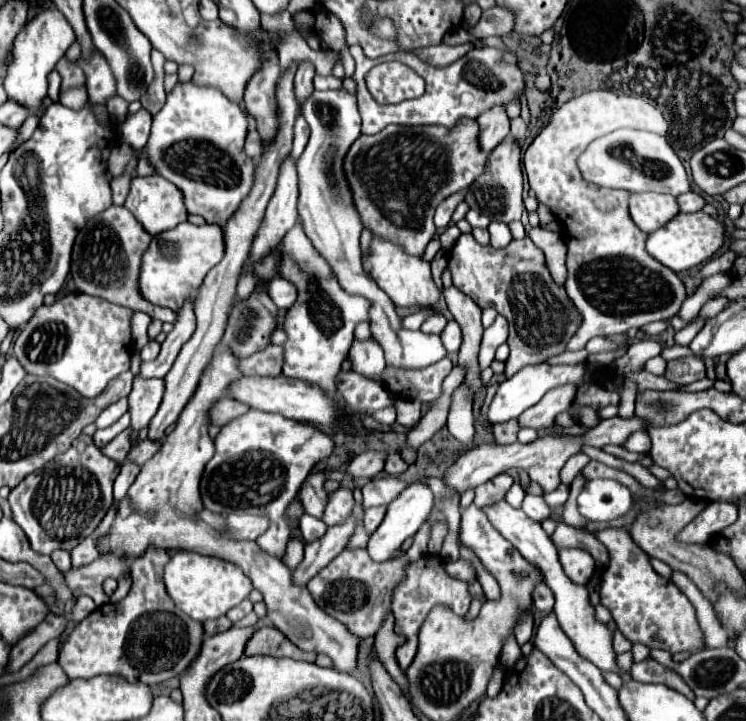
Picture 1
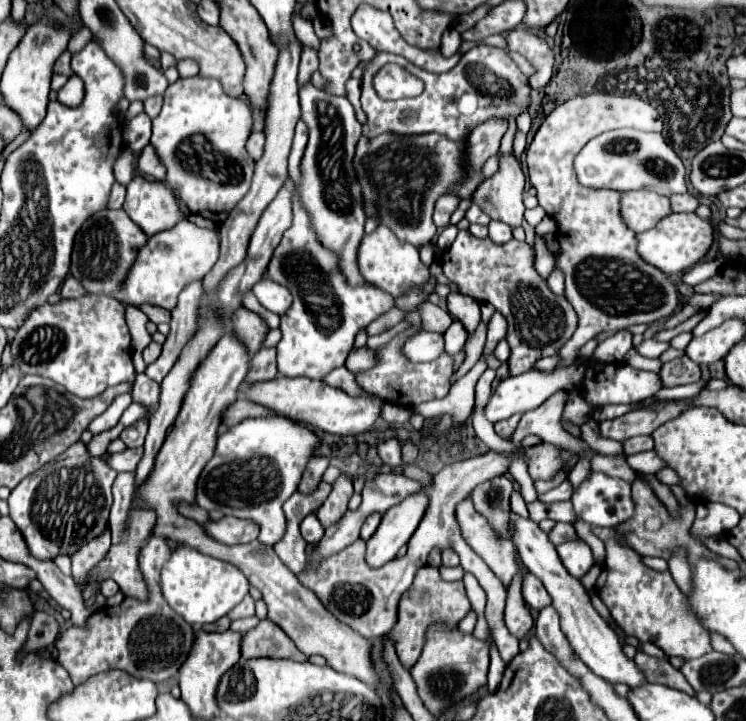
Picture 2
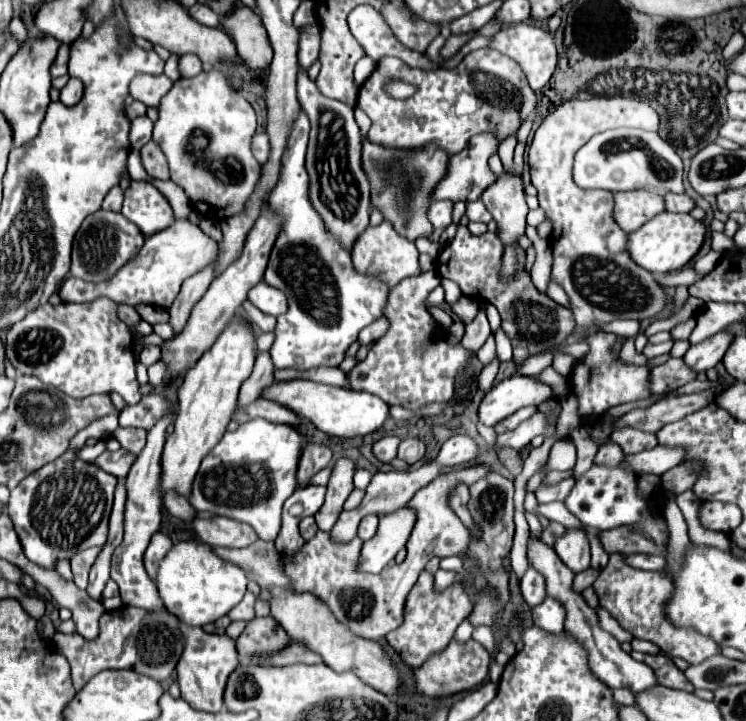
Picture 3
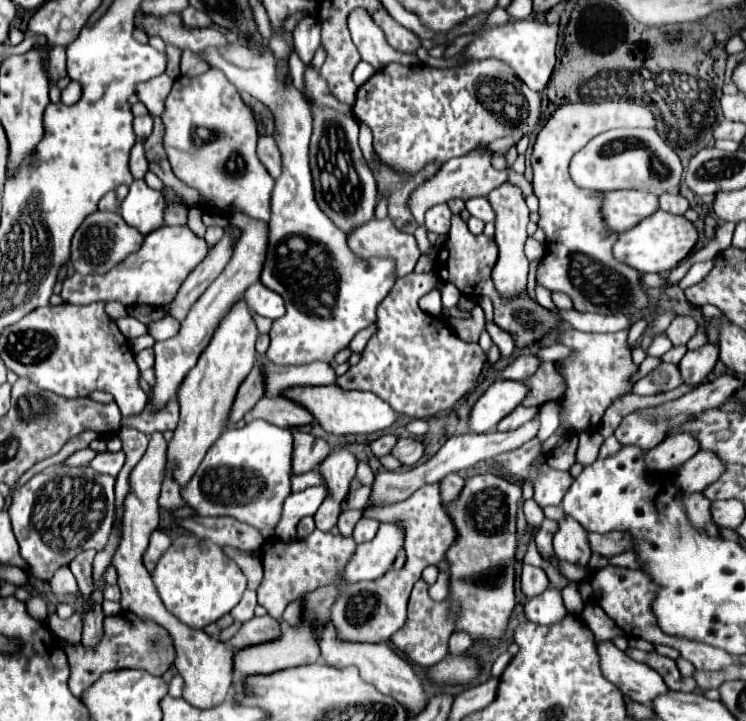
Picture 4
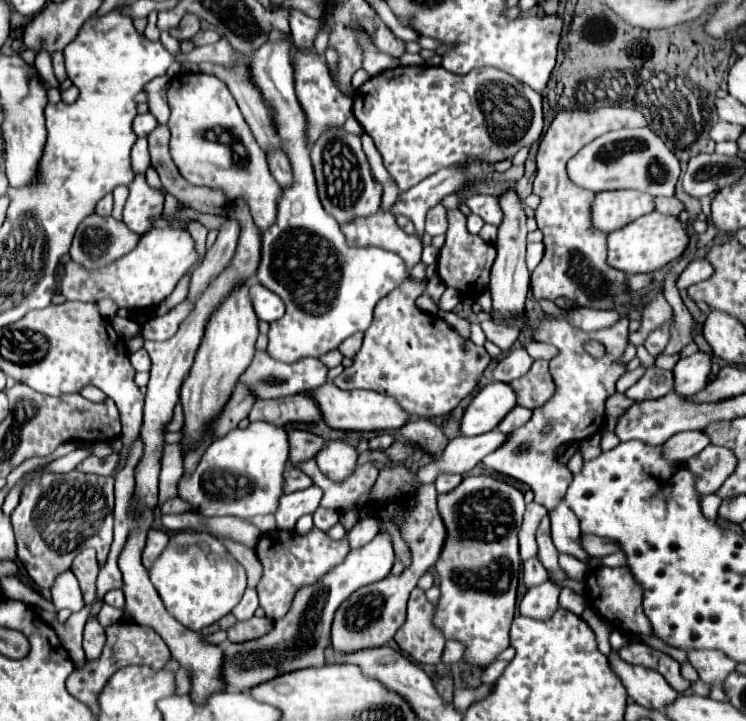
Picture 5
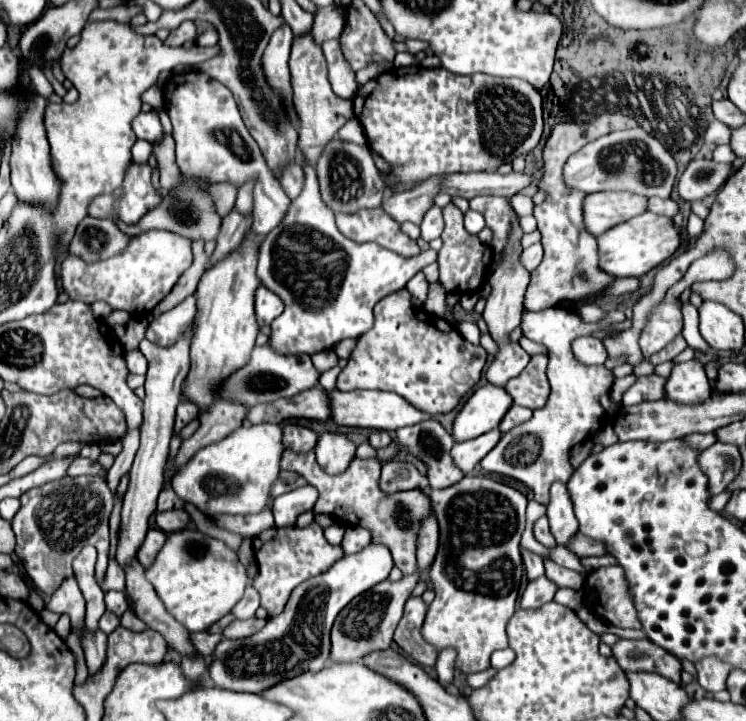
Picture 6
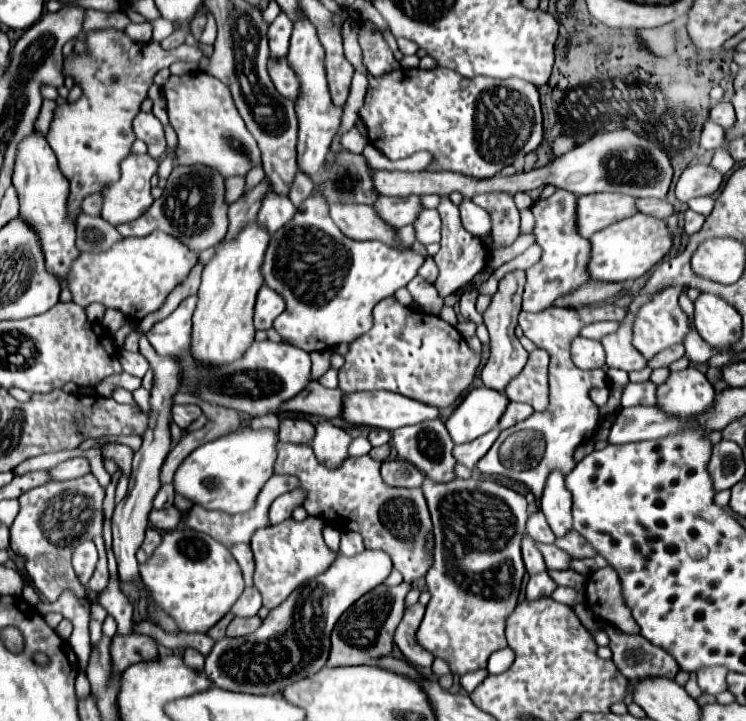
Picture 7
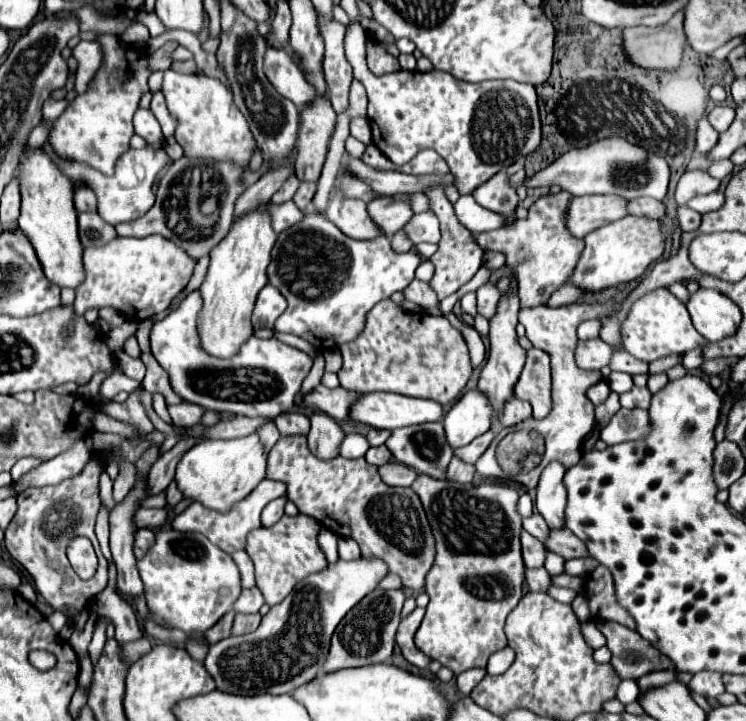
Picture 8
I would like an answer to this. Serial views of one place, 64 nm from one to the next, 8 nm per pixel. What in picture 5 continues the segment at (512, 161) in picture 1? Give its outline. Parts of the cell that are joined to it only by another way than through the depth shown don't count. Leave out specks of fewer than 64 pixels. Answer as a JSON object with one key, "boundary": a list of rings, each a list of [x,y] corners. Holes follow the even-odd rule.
{"boundary":[[[508,188],[498,196],[500,210],[504,214],[500,226],[498,226],[498,238],[496,238],[496,250],[498,256],[492,266],[492,276],[490,276],[490,292],[492,292],[492,318],[494,322],[500,320],[510,320],[512,314],[520,314],[526,302],[528,294],[528,284],[530,284],[530,272],[526,268],[526,214],[524,214],[524,204],[518,198],[514,188]]]}

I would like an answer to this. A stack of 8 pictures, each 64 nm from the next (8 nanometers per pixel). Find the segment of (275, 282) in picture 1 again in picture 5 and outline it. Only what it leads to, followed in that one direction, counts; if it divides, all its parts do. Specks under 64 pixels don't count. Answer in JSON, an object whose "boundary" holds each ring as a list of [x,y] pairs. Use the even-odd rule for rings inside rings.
{"boundary":[[[254,282],[250,286],[250,300],[260,320],[274,322],[284,316],[284,302],[280,300],[280,296],[264,288],[260,282]]]}

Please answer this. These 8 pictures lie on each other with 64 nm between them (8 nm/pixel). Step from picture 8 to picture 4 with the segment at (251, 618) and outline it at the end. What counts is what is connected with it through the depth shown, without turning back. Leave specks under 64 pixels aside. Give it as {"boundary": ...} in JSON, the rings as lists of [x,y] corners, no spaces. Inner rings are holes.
{"boundary":[[[262,616],[244,622],[240,632],[230,640],[230,644],[234,648],[248,648],[248,646],[258,646],[258,644],[278,640],[280,636],[282,636],[280,622],[272,616]]]}

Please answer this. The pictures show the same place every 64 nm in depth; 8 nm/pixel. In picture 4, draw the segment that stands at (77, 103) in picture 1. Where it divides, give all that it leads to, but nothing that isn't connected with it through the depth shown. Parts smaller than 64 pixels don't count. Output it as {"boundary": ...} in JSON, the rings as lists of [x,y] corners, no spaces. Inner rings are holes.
{"boundary":[[[71,81],[69,85],[62,90],[62,102],[64,102],[64,104],[74,104],[76,100],[80,100],[81,94],[81,85],[76,81]]]}

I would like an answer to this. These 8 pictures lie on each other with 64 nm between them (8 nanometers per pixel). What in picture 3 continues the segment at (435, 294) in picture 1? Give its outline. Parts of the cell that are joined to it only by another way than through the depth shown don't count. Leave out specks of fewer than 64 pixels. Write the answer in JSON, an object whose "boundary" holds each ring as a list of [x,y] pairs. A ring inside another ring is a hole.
{"boundary":[[[386,220],[380,226],[366,228],[360,234],[360,238],[356,240],[356,244],[352,248],[352,262],[360,274],[374,276],[380,282],[388,284],[388,288],[394,288],[400,280],[404,280],[408,276],[422,274],[420,264],[418,264],[418,250],[414,246],[414,242],[404,240],[404,236],[394,232],[394,228],[388,226]]]}

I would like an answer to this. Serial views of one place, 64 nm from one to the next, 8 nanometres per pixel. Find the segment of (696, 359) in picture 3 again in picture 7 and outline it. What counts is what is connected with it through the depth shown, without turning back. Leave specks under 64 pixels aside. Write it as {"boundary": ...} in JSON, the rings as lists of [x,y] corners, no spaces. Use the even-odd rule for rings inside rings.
{"boundary":[[[688,366],[672,372],[670,378],[658,388],[658,406],[676,418],[696,418],[714,404],[714,388],[706,376]]]}

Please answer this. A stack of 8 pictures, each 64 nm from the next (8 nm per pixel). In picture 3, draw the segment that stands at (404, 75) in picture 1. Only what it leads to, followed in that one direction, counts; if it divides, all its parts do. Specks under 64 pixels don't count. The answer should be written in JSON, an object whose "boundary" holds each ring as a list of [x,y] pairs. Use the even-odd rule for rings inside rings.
{"boundary":[[[388,80],[384,84],[386,94],[394,96],[394,98],[408,98],[412,94],[416,94],[416,86],[410,82],[402,82],[402,80]]]}

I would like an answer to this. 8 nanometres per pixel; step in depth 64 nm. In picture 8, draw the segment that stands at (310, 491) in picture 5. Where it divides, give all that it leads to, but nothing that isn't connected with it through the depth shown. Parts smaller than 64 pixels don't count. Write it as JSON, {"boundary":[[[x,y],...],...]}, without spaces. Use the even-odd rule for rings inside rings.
{"boundary":[[[286,496],[272,500],[272,502],[264,508],[264,512],[262,512],[262,524],[264,524],[264,526],[276,524],[276,522],[284,516],[284,506],[286,506],[286,502],[288,502]]]}

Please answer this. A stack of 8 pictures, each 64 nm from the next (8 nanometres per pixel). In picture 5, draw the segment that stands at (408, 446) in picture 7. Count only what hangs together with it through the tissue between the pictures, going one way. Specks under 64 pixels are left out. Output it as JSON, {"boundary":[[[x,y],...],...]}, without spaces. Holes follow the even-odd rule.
{"boundary":[[[424,418],[410,420],[410,424],[404,424],[400,432],[408,442],[416,444],[418,448],[422,448],[426,452],[432,452],[434,458],[440,456],[440,452],[444,450],[444,444],[448,444],[440,426],[432,424],[430,420],[424,420]],[[444,474],[444,476],[438,476],[438,480],[436,480],[434,484],[436,484],[438,494],[448,494],[448,492],[452,492],[460,482],[462,482],[462,476],[460,476],[460,474]]]}

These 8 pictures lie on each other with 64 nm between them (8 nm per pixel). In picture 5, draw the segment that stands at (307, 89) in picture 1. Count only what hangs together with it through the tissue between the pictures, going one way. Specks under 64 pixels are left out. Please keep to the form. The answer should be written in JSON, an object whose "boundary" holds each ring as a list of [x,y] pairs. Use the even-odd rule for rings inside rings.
{"boundary":[[[298,10],[290,12],[290,28],[292,28],[292,40],[296,44],[296,48],[304,48],[304,50],[312,50],[314,48],[314,40],[320,32],[320,20],[310,18]]]}

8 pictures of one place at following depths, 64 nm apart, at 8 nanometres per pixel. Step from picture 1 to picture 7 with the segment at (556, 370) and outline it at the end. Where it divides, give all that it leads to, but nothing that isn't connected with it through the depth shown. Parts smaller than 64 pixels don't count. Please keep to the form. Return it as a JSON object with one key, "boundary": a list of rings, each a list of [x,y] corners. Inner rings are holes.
{"boundary":[[[486,386],[470,390],[462,404],[446,420],[446,428],[454,444],[472,442],[474,438],[490,432],[502,418],[508,402],[510,400],[504,392],[496,392]]]}

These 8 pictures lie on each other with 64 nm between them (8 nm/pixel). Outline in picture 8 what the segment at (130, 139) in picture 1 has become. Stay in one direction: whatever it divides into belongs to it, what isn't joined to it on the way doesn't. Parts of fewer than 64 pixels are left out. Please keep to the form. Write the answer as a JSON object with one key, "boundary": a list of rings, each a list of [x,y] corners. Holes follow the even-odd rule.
{"boundary":[[[138,108],[138,112],[134,114],[134,132],[138,136],[142,136],[146,140],[146,144],[152,146],[154,150],[164,148],[164,136],[160,130],[160,124],[150,110]]]}

